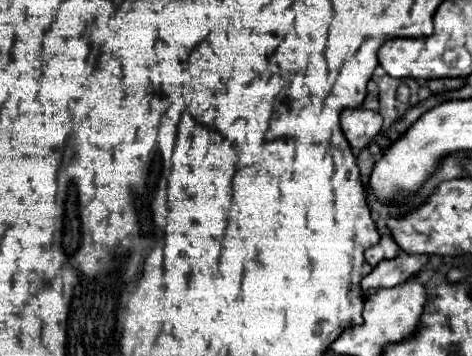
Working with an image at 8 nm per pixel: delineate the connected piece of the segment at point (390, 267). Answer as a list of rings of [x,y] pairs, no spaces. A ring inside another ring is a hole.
[[[399,252],[397,258],[379,262],[373,268],[373,272],[363,278],[363,282],[361,282],[363,292],[371,294],[379,288],[393,288],[401,282],[407,282],[409,278],[413,278],[427,264],[427,260],[429,260],[427,254]]]

